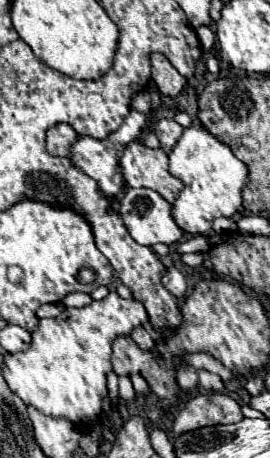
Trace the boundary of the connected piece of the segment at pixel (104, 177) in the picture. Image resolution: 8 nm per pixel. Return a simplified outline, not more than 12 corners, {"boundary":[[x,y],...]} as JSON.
{"boundary":[[132,110],[104,140],[80,136],[72,162],[104,196],[124,188],[120,158],[140,136],[144,114]]}

